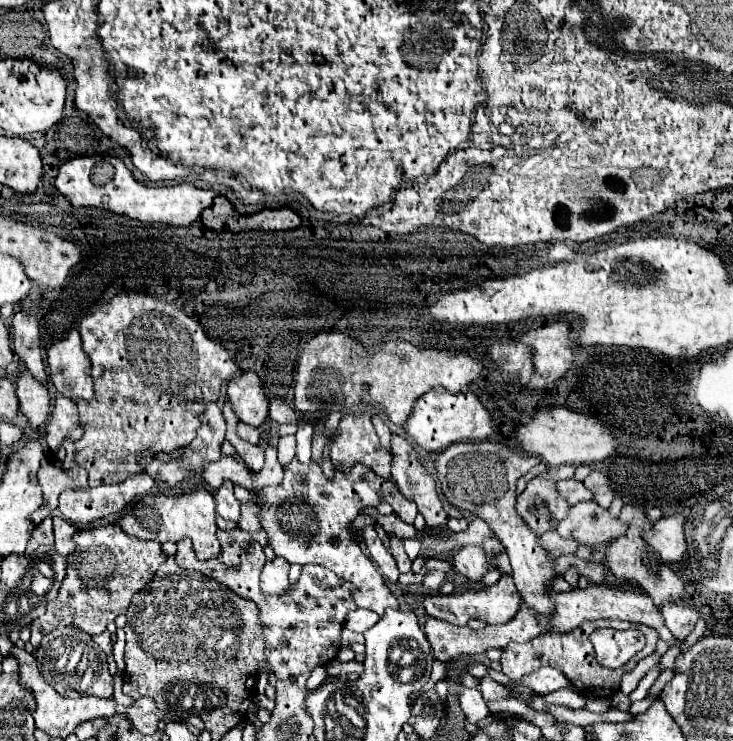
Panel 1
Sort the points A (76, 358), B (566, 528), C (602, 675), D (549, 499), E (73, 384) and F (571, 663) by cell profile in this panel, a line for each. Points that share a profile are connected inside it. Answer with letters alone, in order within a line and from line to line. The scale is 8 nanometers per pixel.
A E
B
C F
D

